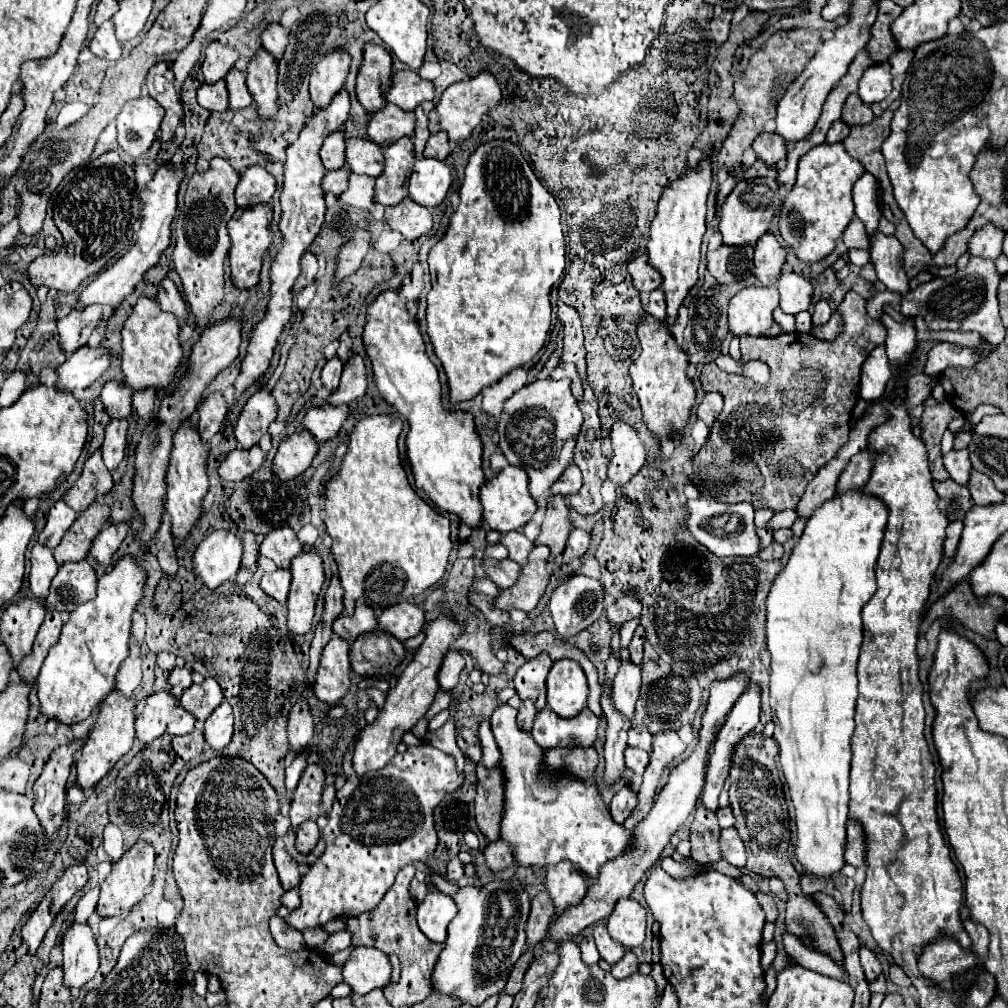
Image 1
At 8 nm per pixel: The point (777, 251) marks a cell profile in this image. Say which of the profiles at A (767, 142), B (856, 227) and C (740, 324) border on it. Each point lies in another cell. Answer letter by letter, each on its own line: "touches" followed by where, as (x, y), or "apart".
A: apart
B: apart
C: touches (765, 286)

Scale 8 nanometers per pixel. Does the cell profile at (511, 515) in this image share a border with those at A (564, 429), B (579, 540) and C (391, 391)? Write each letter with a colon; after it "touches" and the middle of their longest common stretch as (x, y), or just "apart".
A: touches (528, 482)
B: apart
C: touches (480, 501)

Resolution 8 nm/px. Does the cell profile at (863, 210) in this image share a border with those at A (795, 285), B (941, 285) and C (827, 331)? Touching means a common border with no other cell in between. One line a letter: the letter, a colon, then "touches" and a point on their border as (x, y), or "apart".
A: apart
B: apart
C: apart

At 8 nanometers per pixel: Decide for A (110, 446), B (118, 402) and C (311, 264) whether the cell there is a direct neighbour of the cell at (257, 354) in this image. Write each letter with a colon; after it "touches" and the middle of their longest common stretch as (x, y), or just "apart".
A: apart
B: apart
C: touches (299, 272)

